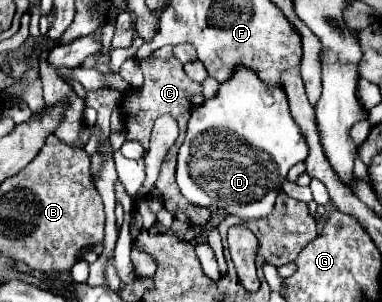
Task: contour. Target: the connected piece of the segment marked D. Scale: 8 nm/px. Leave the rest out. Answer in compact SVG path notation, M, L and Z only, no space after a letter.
M237 64L229 80L219 84L213 98L207 98L189 118L185 142L179 148L177 160L177 184L183 196L193 206L203 208L223 208L227 214L239 216L243 220L263 218L273 210L273 200L285 182L291 166L303 162L309 154L309 146L301 128L295 124L285 90L281 86L267 86L259 80L257 72L249 66Z

